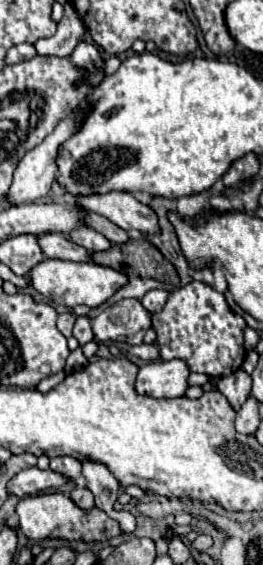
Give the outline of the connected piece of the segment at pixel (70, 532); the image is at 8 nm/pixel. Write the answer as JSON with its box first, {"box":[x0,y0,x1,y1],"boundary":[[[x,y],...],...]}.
{"box":[17,492,121,542],"boundary":[[[61,492],[21,498],[17,504],[17,516],[19,516],[19,526],[21,526],[23,534],[31,540],[67,538],[67,540],[103,542],[103,540],[109,540],[109,538],[121,534],[119,524],[115,520],[111,520],[109,516],[105,516],[105,512],[101,512],[99,508],[81,510],[79,506],[75,506],[75,502],[69,496],[65,496]]]}

